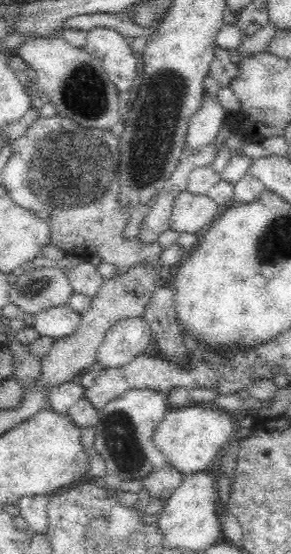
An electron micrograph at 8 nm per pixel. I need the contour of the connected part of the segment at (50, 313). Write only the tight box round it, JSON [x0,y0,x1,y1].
[33,306,80,340]

